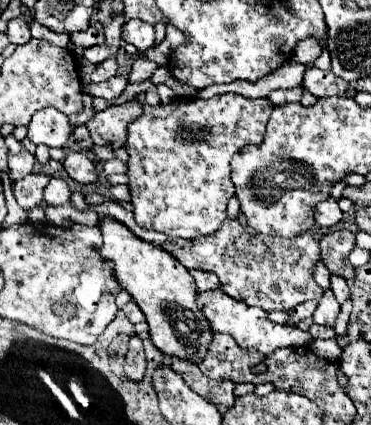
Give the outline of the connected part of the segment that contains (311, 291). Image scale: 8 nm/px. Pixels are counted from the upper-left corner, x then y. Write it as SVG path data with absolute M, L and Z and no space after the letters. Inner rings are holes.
M72 192L70 204L80 212L94 210L100 216L110 216L110 218L120 220L132 232L136 232L136 236L140 236L142 240L160 244L184 268L188 268L188 270L198 268L198 270L214 272L220 280L220 290L226 292L230 298L242 300L250 306L260 306L266 312L290 310L300 302L322 298L324 290L314 282L314 276L312 276L314 266L320 258L320 246L310 232L300 234L298 238L290 238L290 240L278 238L278 236L262 236L262 234L250 234L246 228L242 228L242 224L238 220L226 218L222 222L222 226L218 228L218 232L214 232L210 236L194 238L194 240L184 240L184 238L166 236L166 234L154 232L154 230L142 230L134 222L132 212L128 212L126 208L122 208L118 202L112 202L112 200L100 202L100 204L90 204L90 202L86 202L82 192Z

